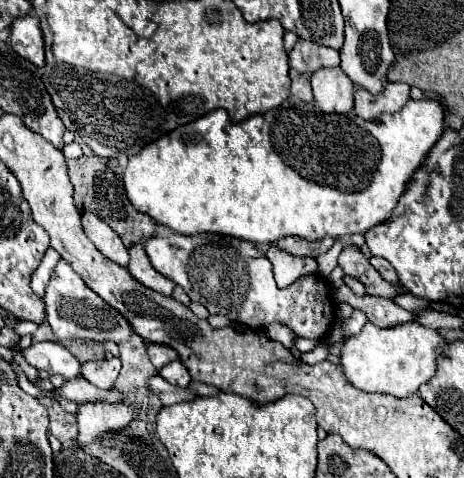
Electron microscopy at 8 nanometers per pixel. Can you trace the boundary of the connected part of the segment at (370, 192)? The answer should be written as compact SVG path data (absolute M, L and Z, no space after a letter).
M291 99L281 103L277 109L271 109L263 115L253 115L241 123L233 123L225 109L215 109L197 121L191 121L183 127L173 129L171 133L149 143L145 149L141 149L137 155L133 155L125 167L123 185L125 185L129 201L137 209L141 209L157 223L167 225L181 235L195 235L195 233L207 231L207 233L233 235L239 239L247 239L251 243L275 243L279 237L287 237L287 235L297 235L307 241L317 241L325 235L331 235L337 239L337 237L345 237L345 235L353 235L353 233L365 233L373 225L379 225L381 221L389 219L389 213L395 209L401 195L407 191L413 175L423 167L429 151L441 139L443 131L445 131L445 109L437 99L421 99L421 101L411 99L409 105L405 105L405 109L401 109L401 113L393 113L393 115L385 113L377 121L365 121L357 115L335 115L335 113L325 115L315 105L297 103Z

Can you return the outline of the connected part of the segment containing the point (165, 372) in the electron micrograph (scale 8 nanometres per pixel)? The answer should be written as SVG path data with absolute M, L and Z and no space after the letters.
M179 359L167 363L167 365L159 371L159 375L161 375L163 379L167 379L171 385L177 385L177 387L187 387L189 381L191 381L189 371L185 369L185 365L181 365Z

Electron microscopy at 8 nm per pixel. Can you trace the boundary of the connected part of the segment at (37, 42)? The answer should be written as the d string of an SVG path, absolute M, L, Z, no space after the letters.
M35 15L17 17L17 21L13 21L9 45L17 55L31 61L33 65L45 65L45 39L41 33L39 19Z

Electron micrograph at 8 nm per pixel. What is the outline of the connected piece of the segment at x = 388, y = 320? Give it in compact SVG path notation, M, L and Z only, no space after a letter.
M345 284L336 289L335 298L338 302L350 304L353 309L365 311L369 321L375 323L377 327L393 327L393 325L399 325L399 323L413 319L411 311L405 311L405 309L393 305L391 299L371 295L355 296Z

